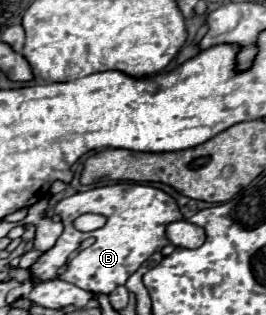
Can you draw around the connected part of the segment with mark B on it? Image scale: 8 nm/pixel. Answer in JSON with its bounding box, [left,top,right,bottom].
[29,182,181,294]

